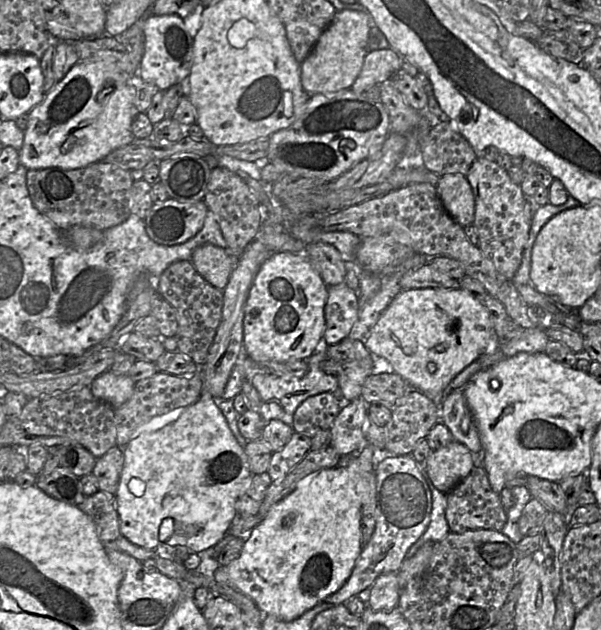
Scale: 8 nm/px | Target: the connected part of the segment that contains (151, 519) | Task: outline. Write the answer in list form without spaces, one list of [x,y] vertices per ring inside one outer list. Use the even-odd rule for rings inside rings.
[[[204,382],[202,383],[202,392],[198,401],[186,407],[185,411],[175,422],[167,424],[158,431],[152,433],[144,433],[136,438],[131,439],[128,444],[122,449],[123,466],[120,473],[115,499],[116,510],[119,517],[120,532],[129,542],[147,550],[155,550],[162,543],[159,538],[159,529],[162,521],[166,518],[171,518],[174,520],[174,533],[168,538],[165,543],[173,547],[185,546],[194,553],[199,553],[215,546],[229,532],[233,518],[235,517],[235,502],[243,494],[246,487],[248,486],[248,483],[252,477],[252,473],[249,469],[248,458],[244,449],[239,445],[232,432],[230,431],[226,419],[219,409],[216,400],[207,390],[204,389]],[[181,524],[197,525],[199,527],[199,532],[194,536],[178,534],[178,530],[180,529]]]

